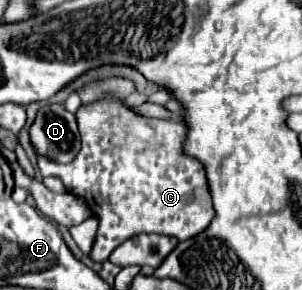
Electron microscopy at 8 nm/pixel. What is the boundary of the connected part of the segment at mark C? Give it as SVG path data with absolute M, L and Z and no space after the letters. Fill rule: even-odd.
M104 97L98 101L92 101L88 105L80 105L76 111L80 137L82 137L82 149L78 157L72 163L56 163L44 155L40 155L36 149L36 161L42 177L56 175L64 181L66 191L72 195L84 197L90 205L92 213L98 217L100 227L96 235L96 243L92 247L90 257L98 263L106 261L108 255L126 239L140 235L140 233L164 233L178 237L178 241L186 241L198 233L202 233L214 219L216 211L212 207L212 195L208 189L206 169L200 161L194 157L188 157L184 153L184 141L188 135L188 127L178 121L170 119L154 119L144 117L136 113L132 107L128 107L120 97Z

